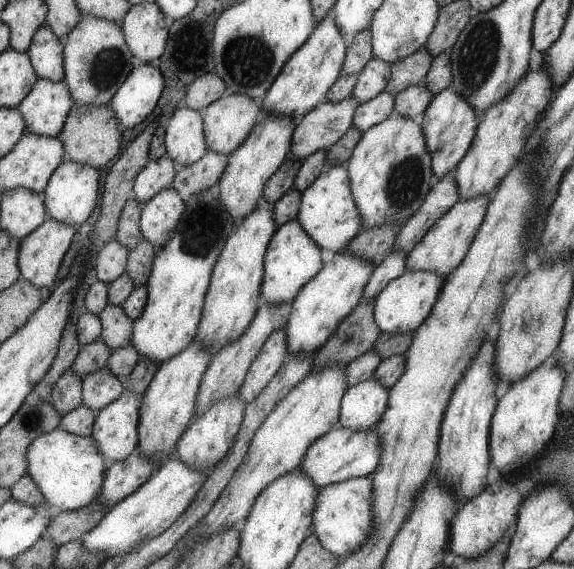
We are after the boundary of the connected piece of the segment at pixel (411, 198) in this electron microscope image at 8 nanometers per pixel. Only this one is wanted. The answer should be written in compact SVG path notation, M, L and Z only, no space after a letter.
M424 84L401 91L395 97L395 110L390 117L363 134L355 147L347 166L353 198L366 228L387 224L403 227L425 204L427 195L438 183L419 120L434 98Z

